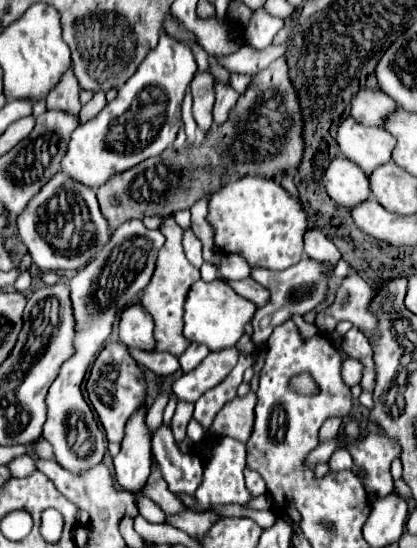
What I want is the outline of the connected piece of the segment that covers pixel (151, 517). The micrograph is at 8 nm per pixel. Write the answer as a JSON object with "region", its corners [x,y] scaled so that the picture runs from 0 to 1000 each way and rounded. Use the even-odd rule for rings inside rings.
{"region":[[[338,894],[324,898],[324,905],[329,905],[329,927],[333,927],[333,938],[338,938],[353,953],[367,953],[367,956],[396,953],[396,938],[386,934],[386,927],[381,927],[362,909],[338,905]]]}

